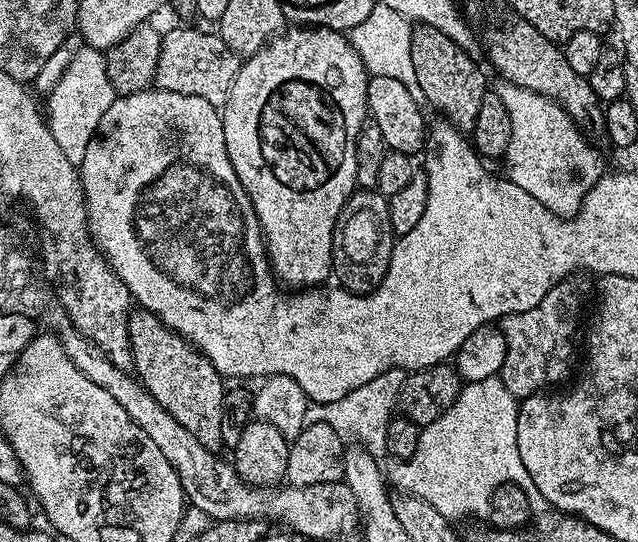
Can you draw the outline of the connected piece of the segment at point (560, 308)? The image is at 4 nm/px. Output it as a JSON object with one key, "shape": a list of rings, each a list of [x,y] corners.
{"shape":[[[567,279],[552,287],[536,307],[502,318],[500,328],[506,340],[506,355],[500,376],[512,396],[531,397],[549,386],[546,384],[550,377],[558,381],[569,375],[574,361],[574,332],[578,329],[578,293],[572,282]]]}

